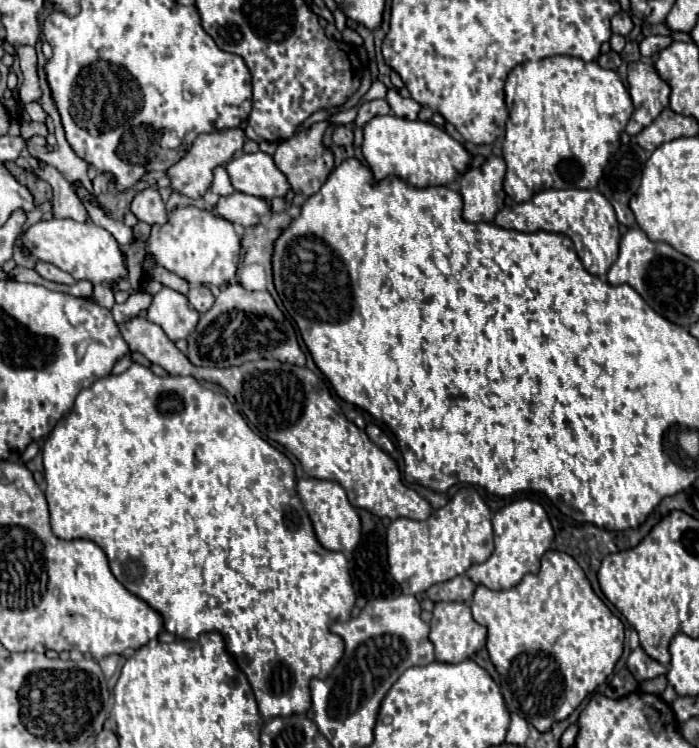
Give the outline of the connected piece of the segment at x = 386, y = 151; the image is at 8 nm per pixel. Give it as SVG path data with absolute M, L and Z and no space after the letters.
M387 114L367 122L363 132L365 140L361 148L375 180L383 180L385 176L393 174L415 188L445 186L471 166L471 154L465 150L465 146L431 122L407 120Z

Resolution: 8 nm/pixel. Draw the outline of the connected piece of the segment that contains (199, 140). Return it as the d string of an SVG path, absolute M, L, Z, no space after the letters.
M241 128L221 130L221 132L211 132L211 134L199 134L195 138L195 142L191 144L191 148L185 152L185 156L167 170L173 192L179 192L179 194L189 196L193 200L201 198L207 192L207 188L211 186L213 168L229 162L233 158L233 154L243 148L243 142L245 142L245 132Z

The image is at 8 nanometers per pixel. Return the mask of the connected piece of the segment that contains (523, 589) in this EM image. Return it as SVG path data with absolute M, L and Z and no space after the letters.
M549 550L547 554L543 554L541 558L541 570L539 574L525 574L523 580L509 588L509 590L491 590L491 588L485 588L485 586L477 586L475 594L473 594L473 602L471 602L471 610L473 610L473 618L483 624L487 628L487 652L489 652L489 658L491 662L495 664L497 672L499 672L499 678L501 678L501 692L503 692L503 698L507 702L507 706L511 708L511 712L517 712L521 714L529 724L533 724L537 730L549 730L555 722L561 722L565 720L587 696L591 696L605 680L607 676L613 672L615 668L615 662L619 660L621 652L623 652L623 622L605 606L605 602L593 592L585 572L581 570L581 566L565 552L557 552L557 550Z

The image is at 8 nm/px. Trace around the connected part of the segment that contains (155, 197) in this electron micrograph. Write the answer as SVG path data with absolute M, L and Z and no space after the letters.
M145 188L143 192L139 192L133 202L131 202L131 212L147 224L165 224L167 222L167 210L165 204L159 196L157 190L153 188Z

